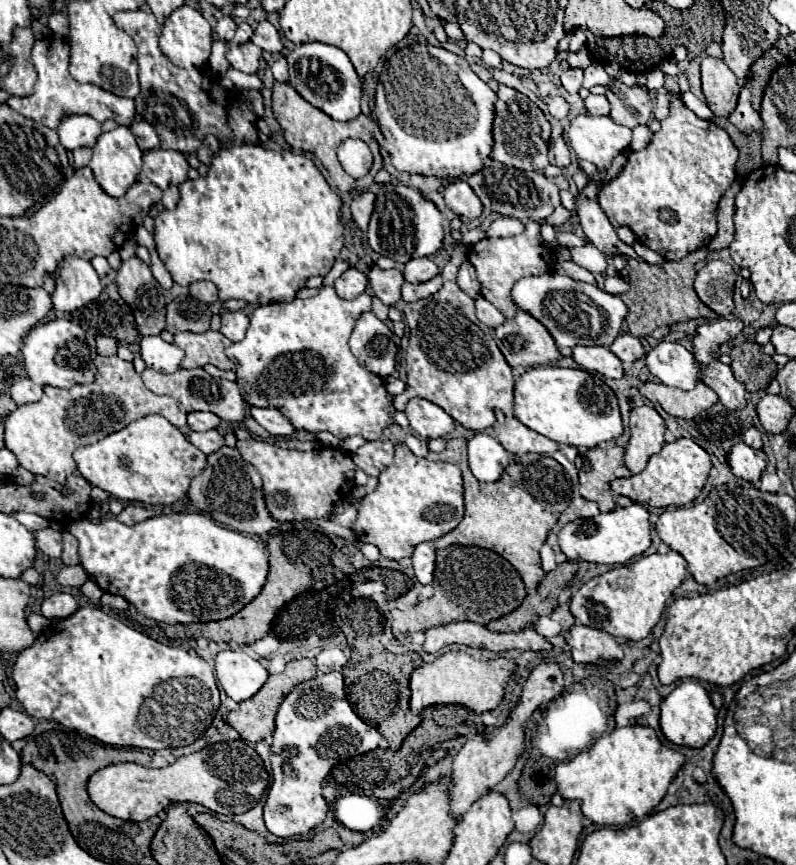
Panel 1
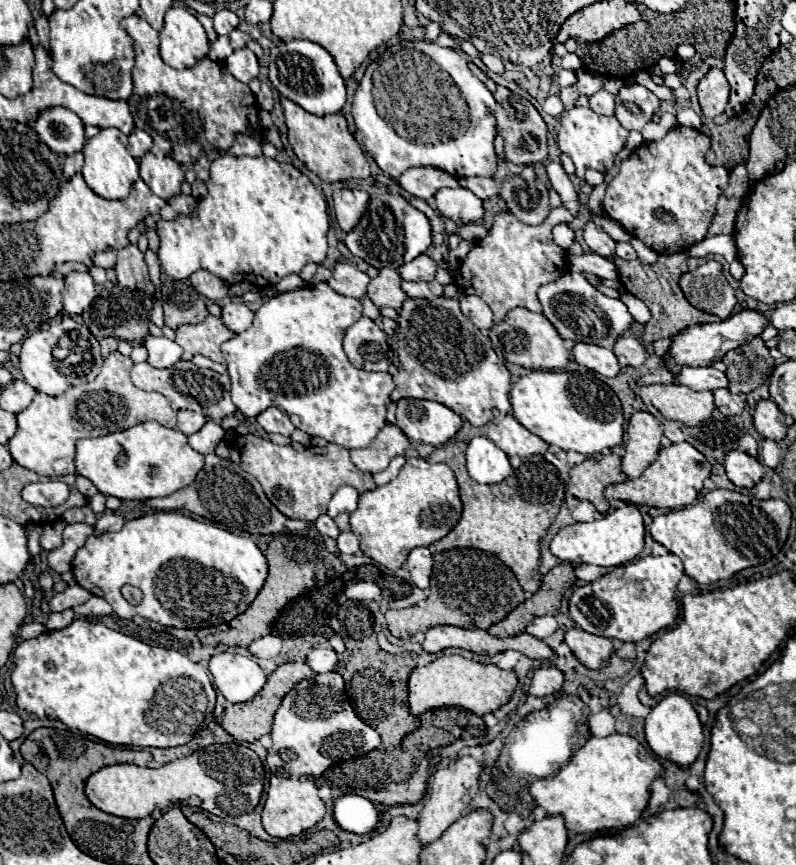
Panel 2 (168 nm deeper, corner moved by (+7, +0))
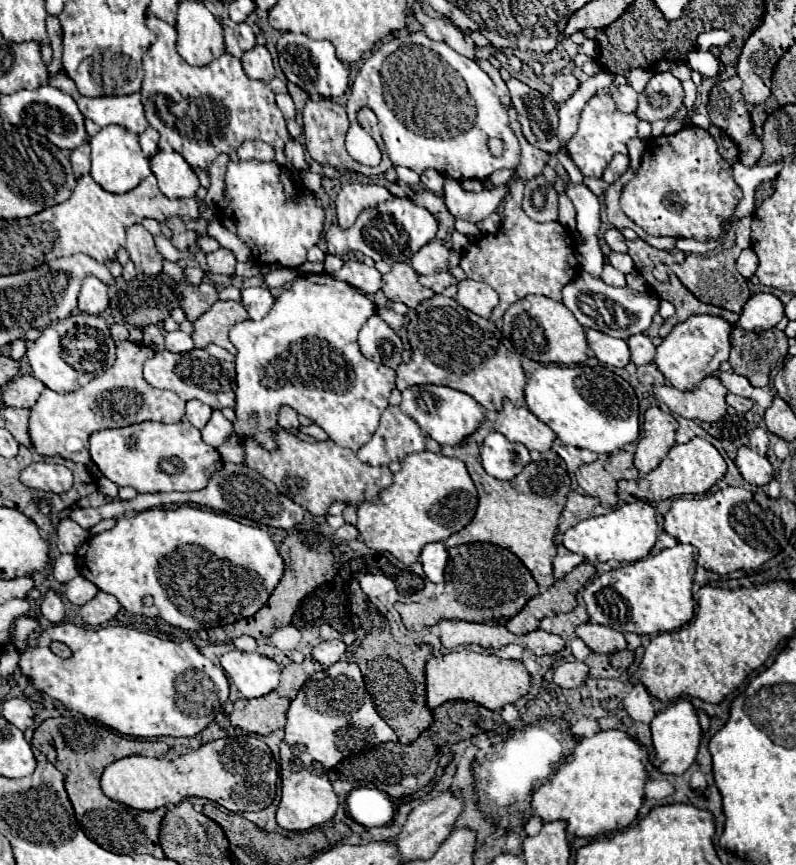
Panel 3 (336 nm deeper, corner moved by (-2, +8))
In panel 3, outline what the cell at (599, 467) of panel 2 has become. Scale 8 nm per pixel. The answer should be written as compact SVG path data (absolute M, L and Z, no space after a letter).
M619 450L607 458L599 458L593 464L583 464L575 472L577 484L587 496L599 498L603 508L617 504L617 482L637 480L639 472L633 466L633 454Z

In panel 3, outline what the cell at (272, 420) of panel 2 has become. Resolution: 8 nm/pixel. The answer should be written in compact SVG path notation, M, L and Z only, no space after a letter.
M283 406L279 412L279 426L289 430L289 432L297 432L299 430L299 422L297 422L297 412L289 406Z

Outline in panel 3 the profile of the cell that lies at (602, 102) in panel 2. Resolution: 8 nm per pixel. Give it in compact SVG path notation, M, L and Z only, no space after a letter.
M619 86L613 90L613 100L621 112L635 112L637 110L637 92L631 86Z

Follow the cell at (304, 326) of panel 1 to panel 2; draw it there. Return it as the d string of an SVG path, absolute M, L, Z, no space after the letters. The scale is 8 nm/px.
M326 282L304 286L296 292L282 292L266 300L254 314L254 322L246 332L232 336L222 344L228 374L232 378L232 402L246 416L254 418L272 404L288 412L292 424L310 436L320 436L344 448L364 448L386 426L386 406L394 390L388 372L366 372L350 364L342 350L346 328L362 316L362 304L356 298L336 294Z

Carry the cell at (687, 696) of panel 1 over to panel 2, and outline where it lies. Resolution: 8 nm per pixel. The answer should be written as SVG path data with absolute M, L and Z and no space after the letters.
M670 692L668 696L664 696L646 716L646 740L648 746L666 760L676 762L678 766L690 766L696 756L702 750L704 744L704 734L702 734L702 724L698 720L698 714L694 710L694 706L690 704L690 700L682 694L682 692Z

